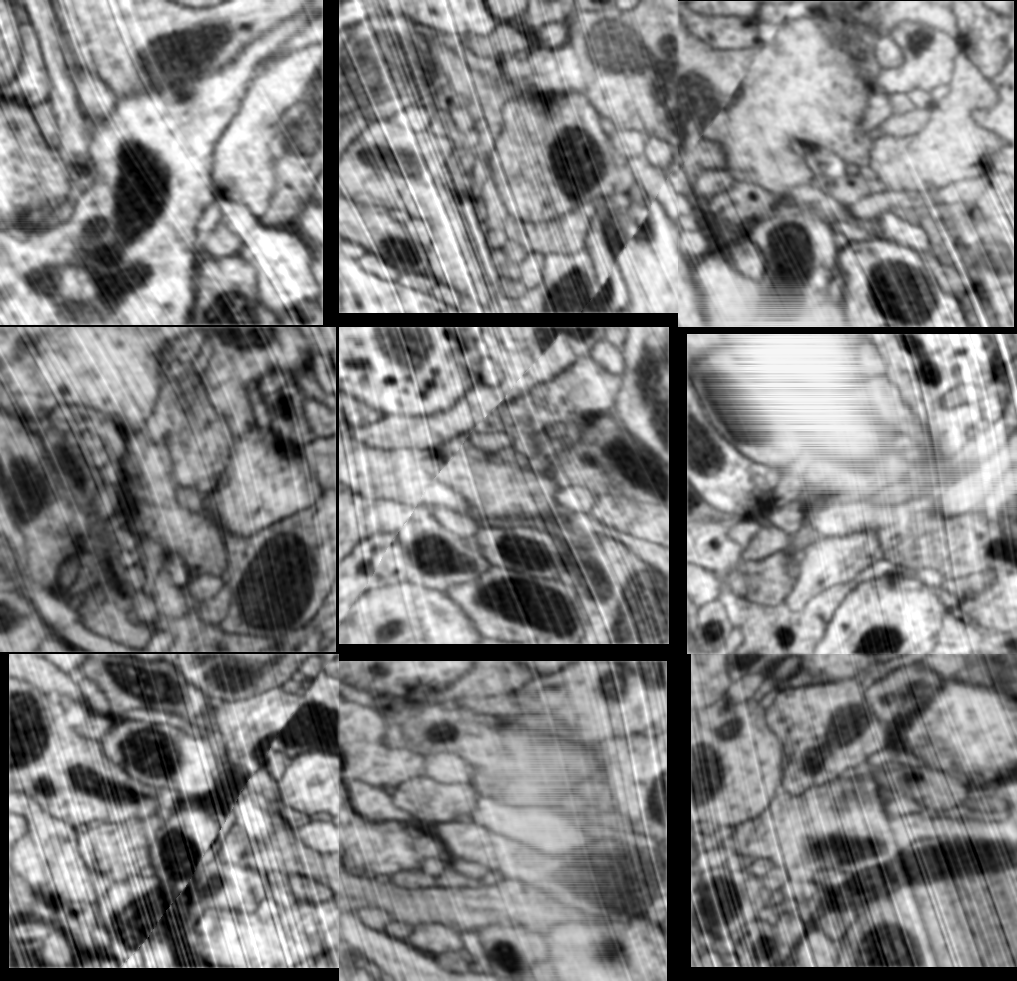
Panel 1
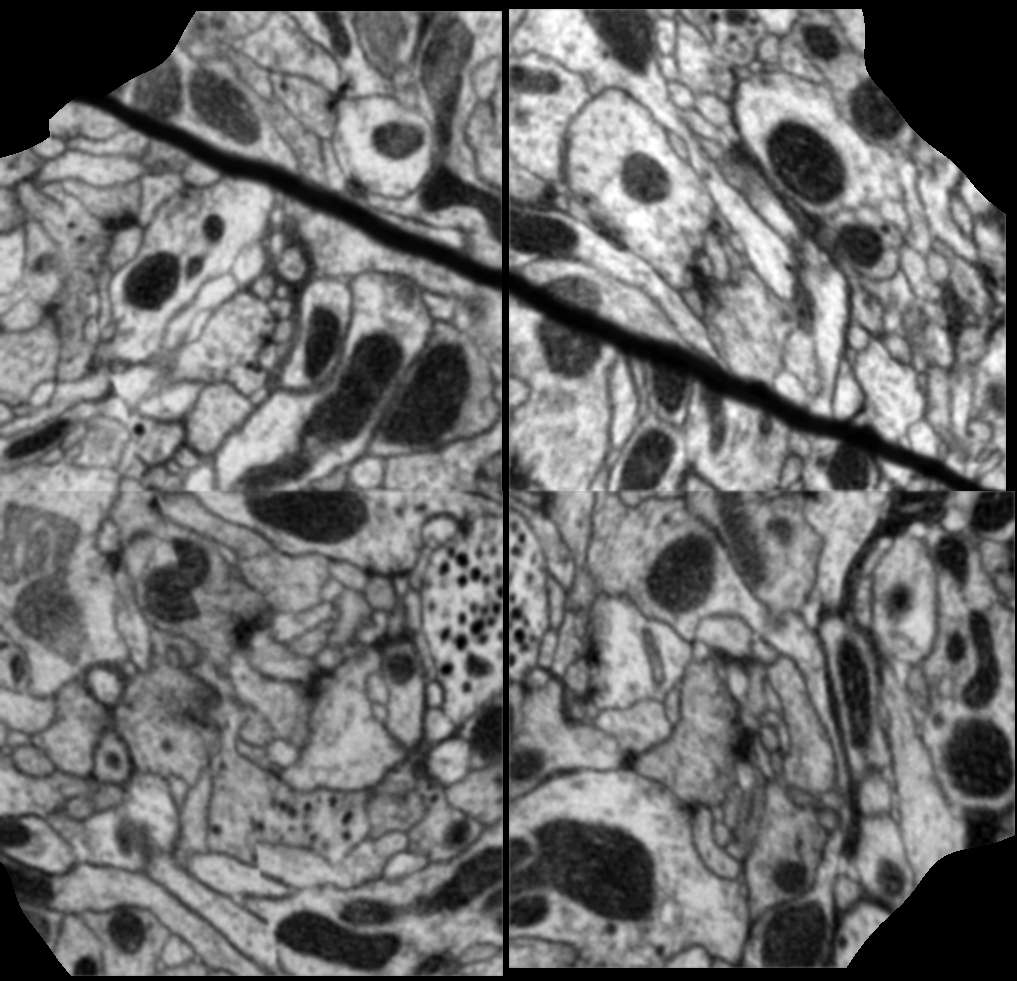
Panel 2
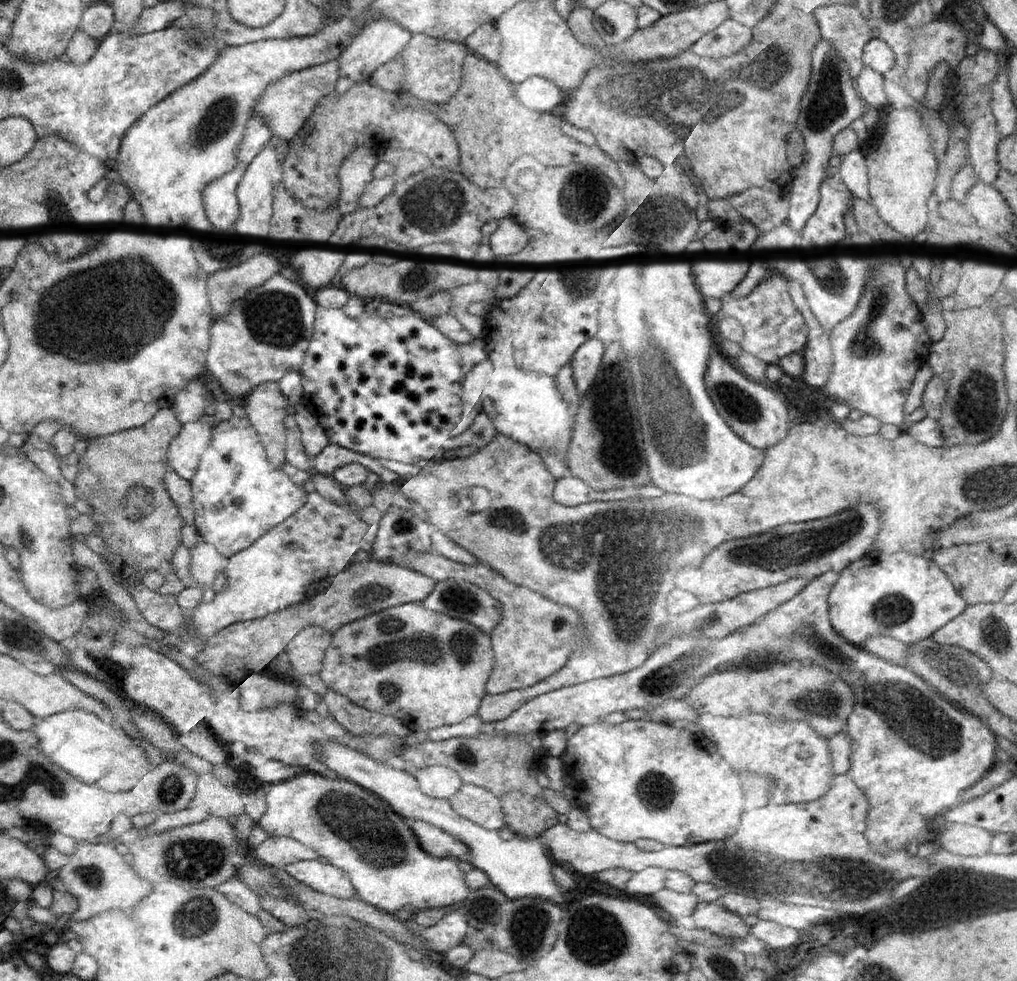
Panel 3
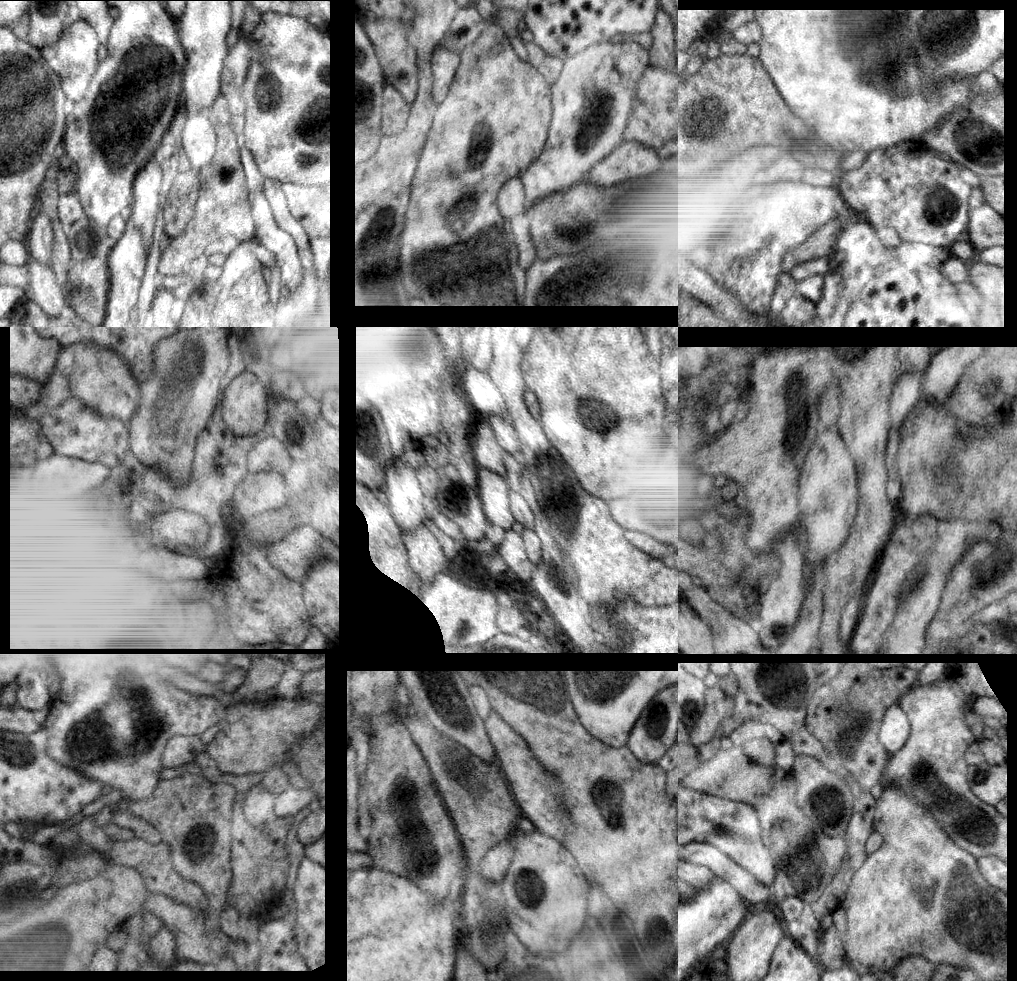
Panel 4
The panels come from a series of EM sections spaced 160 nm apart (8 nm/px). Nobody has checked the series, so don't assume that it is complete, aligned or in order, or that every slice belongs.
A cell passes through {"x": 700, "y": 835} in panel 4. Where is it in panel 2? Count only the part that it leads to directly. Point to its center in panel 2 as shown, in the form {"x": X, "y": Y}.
{"x": 374, "y": 521}

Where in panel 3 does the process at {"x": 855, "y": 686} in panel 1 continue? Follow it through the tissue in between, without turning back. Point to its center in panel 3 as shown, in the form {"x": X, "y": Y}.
{"x": 797, "y": 764}

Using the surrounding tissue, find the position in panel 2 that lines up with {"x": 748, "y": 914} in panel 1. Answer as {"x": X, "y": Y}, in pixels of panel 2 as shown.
{"x": 704, "y": 39}

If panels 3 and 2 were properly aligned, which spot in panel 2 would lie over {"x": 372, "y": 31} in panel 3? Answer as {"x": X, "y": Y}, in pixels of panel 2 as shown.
{"x": 187, "y": 883}

